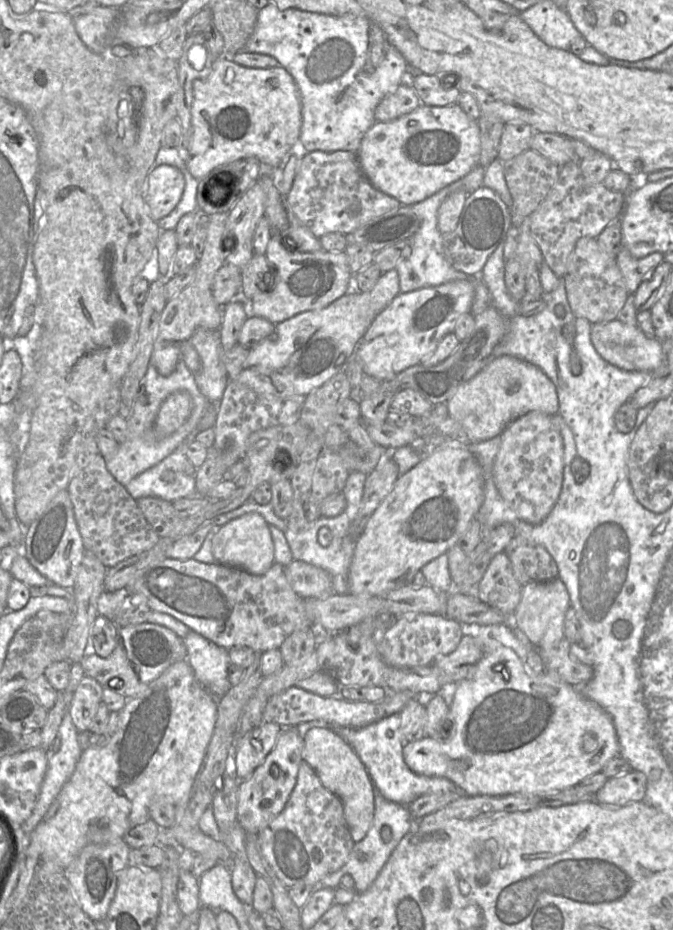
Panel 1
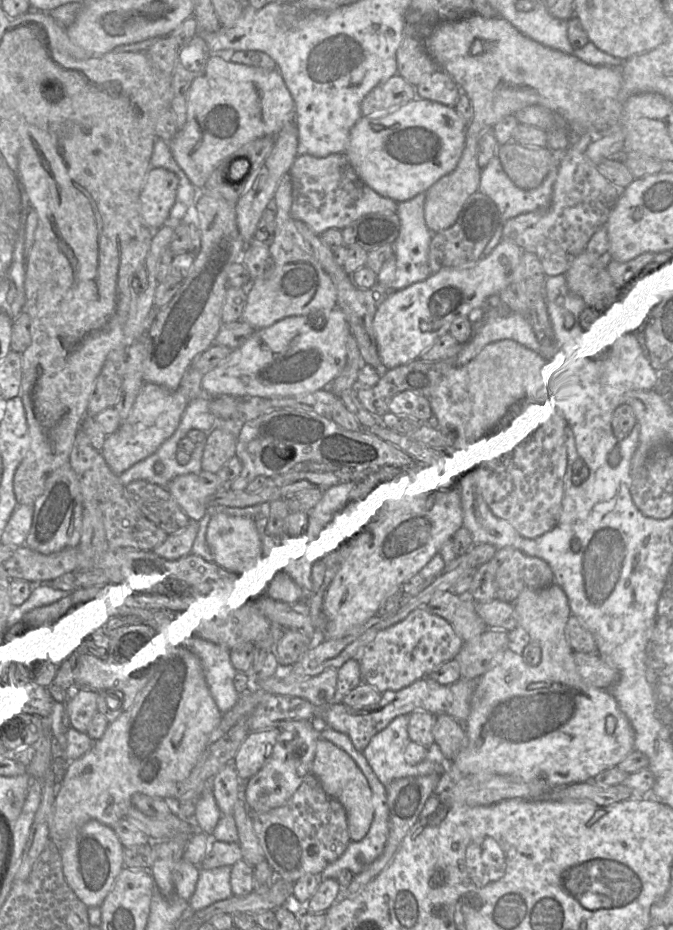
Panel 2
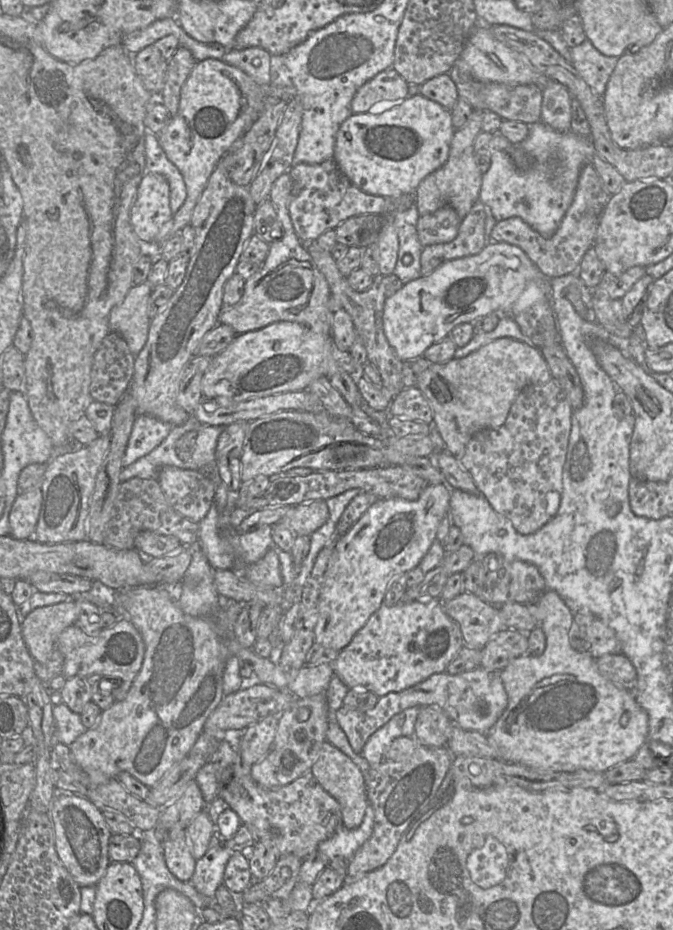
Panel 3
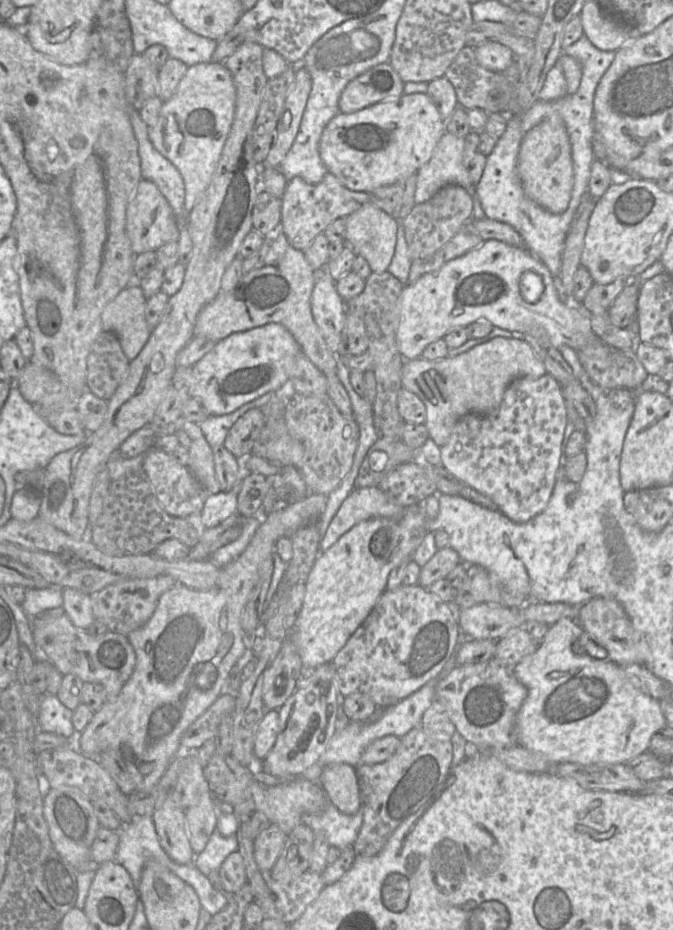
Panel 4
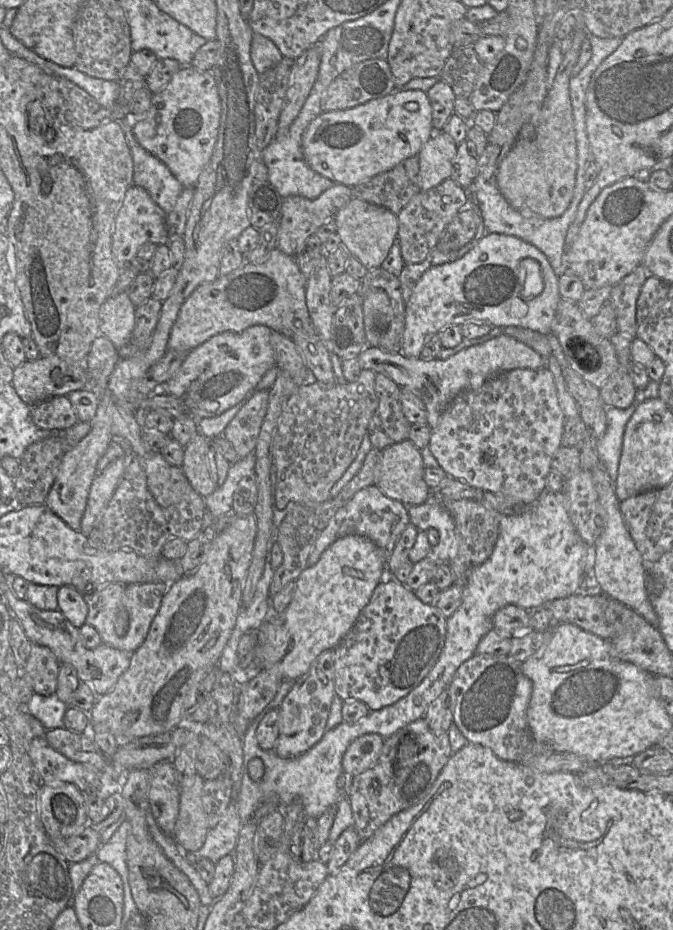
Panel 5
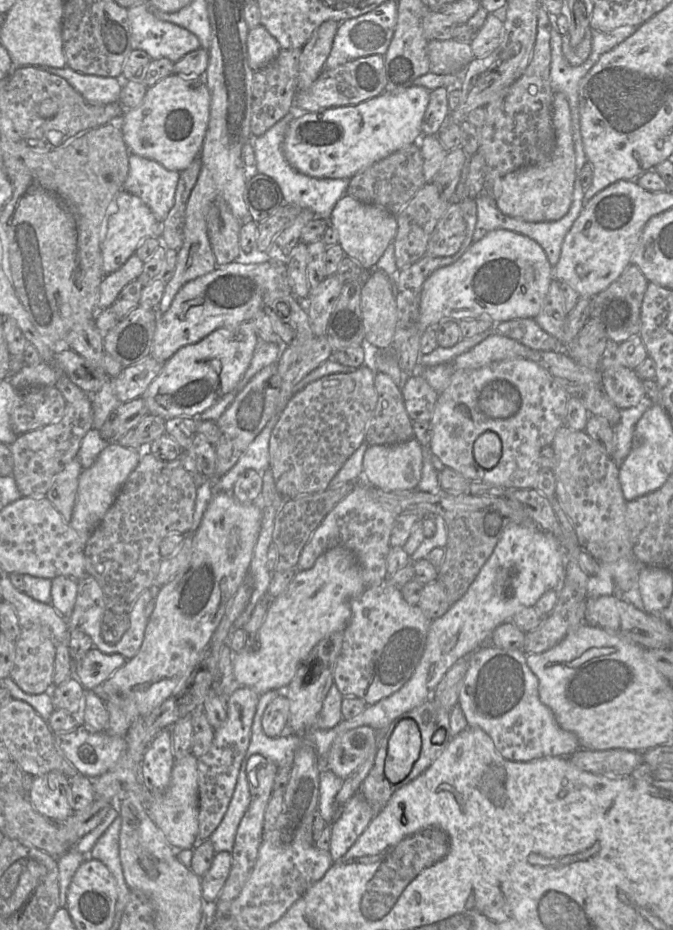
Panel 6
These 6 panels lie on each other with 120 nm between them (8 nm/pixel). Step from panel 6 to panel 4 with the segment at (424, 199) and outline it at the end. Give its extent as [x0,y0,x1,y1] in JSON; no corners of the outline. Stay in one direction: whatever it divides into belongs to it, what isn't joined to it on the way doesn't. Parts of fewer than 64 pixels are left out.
[400,184,472,260]

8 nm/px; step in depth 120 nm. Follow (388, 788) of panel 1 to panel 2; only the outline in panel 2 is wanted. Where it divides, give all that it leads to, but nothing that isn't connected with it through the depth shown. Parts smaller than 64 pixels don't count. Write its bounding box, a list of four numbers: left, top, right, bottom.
[362,715,446,785]

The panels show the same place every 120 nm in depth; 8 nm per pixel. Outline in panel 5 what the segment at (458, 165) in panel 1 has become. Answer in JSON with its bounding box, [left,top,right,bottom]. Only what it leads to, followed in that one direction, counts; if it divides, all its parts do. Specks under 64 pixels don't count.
[302,89,435,187]

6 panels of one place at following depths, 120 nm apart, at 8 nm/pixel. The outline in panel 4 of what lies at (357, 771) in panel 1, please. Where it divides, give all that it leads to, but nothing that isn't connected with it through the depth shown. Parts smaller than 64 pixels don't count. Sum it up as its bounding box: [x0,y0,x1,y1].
[319,763,361,815]

